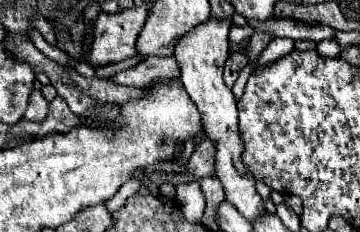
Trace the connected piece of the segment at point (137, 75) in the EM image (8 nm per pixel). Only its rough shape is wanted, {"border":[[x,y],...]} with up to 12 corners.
{"border":[[147,57],[109,77],[117,85],[151,85],[179,79],[173,57]]}

